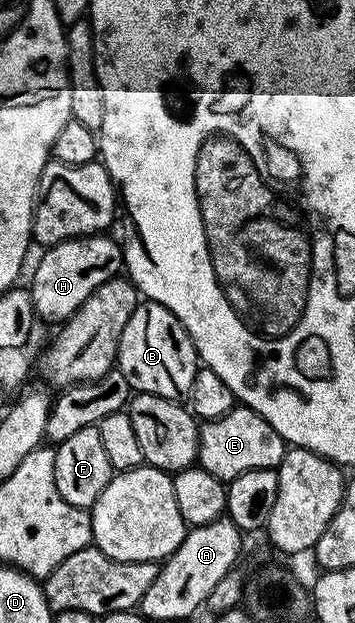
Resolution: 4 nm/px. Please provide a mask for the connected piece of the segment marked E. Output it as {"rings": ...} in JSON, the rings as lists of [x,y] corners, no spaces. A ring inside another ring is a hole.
{"rings":[[[237,404],[229,413],[213,421],[205,421],[200,425],[200,451],[198,454],[199,468],[210,471],[225,483],[238,475],[255,469],[279,470],[286,452],[284,438],[248,406]]]}

